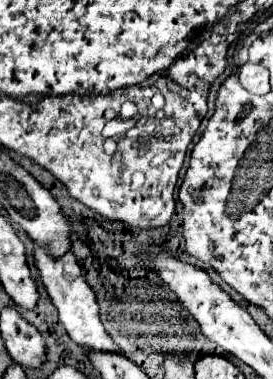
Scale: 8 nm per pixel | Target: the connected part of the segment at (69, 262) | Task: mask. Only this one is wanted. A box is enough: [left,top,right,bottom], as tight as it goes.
[31,240,119,352]

